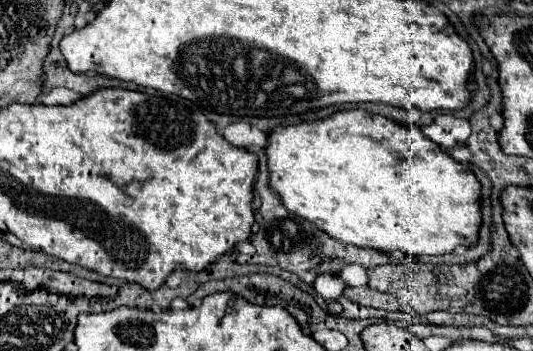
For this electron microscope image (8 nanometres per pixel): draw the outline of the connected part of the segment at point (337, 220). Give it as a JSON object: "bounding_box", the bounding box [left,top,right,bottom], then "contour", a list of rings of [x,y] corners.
{"bounding_box":[265,109,481,256],"contour":[[[363,109],[335,111],[333,115],[329,115],[325,119],[303,121],[303,123],[297,123],[297,125],[281,125],[281,127],[271,129],[271,133],[267,137],[265,153],[267,153],[267,165],[269,165],[269,185],[283,199],[283,205],[287,207],[287,211],[311,221],[313,225],[317,225],[319,229],[323,229],[331,237],[335,237],[337,241],[351,243],[355,247],[369,247],[369,249],[377,249],[377,251],[386,253],[400,251],[410,256],[443,255],[443,253],[455,251],[455,247],[461,247],[461,245],[469,247],[477,241],[477,231],[479,231],[479,225],[481,225],[481,211],[479,211],[481,185],[477,183],[477,179],[473,177],[473,173],[469,169],[465,169],[459,161],[455,161],[453,157],[443,153],[417,127],[401,125],[401,123],[395,123],[387,117],[367,113]]]}

